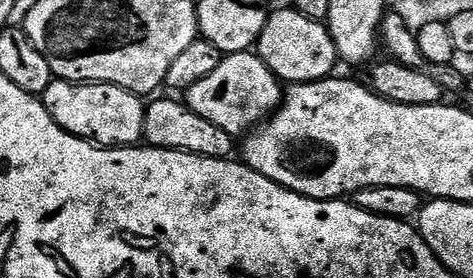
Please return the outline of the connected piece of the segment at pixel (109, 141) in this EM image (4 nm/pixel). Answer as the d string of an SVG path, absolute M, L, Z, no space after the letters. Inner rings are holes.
M54 80L43 95L47 112L56 120L68 134L77 138L86 138L98 146L106 148L133 148L145 137L145 107L146 103L130 90L118 86L109 86L106 82L82 84L79 82L63 82Z

